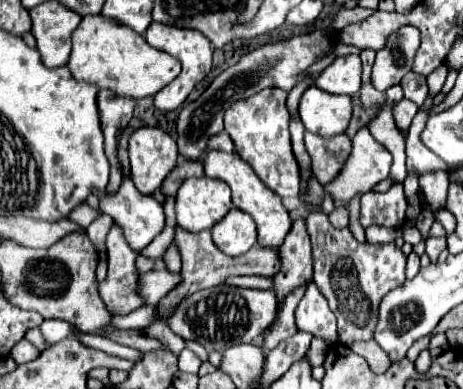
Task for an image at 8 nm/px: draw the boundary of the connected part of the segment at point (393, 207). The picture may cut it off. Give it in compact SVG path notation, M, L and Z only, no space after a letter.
M402 184L392 186L384 194L368 192L362 196L362 208L360 208L360 222L362 226L386 226L386 228L400 228L406 222L406 196Z

